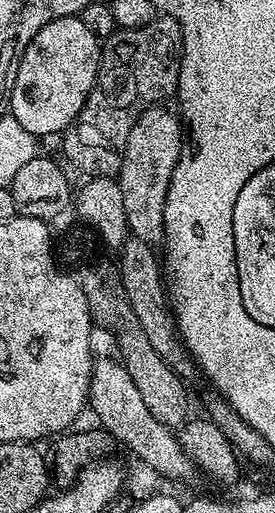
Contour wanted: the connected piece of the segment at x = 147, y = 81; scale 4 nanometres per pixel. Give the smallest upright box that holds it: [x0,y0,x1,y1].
[62,16,185,178]

